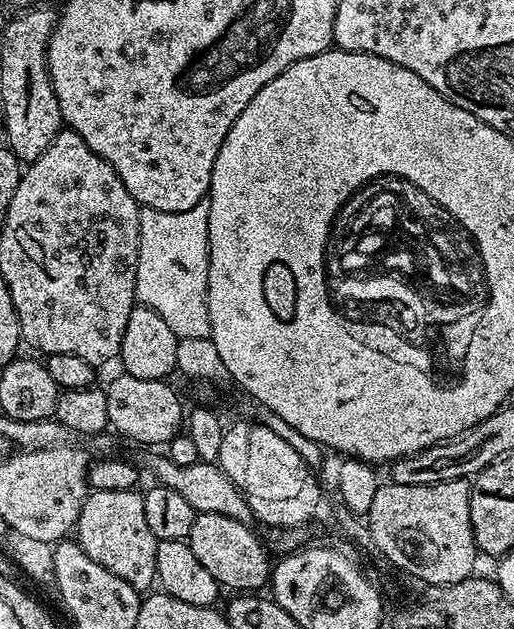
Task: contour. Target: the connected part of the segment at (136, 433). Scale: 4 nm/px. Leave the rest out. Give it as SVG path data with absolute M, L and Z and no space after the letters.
M124 372L118 373L118 378L113 378L109 386L104 387L107 396L107 416L109 417L109 426L112 427L118 435L122 434L125 438L130 438L133 442L138 442L141 446L161 446L168 444L173 437L182 433L183 423L187 418L186 407L181 407L181 398L168 385L165 380L139 380L139 376L131 376Z

